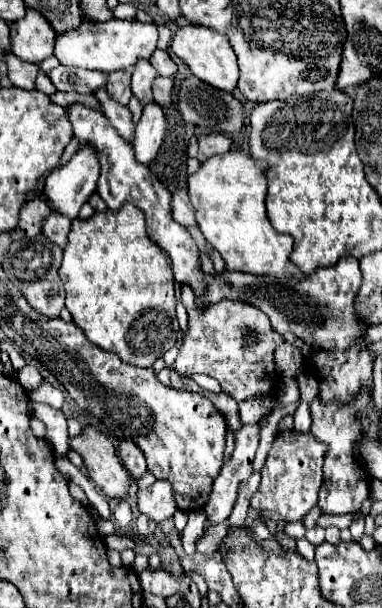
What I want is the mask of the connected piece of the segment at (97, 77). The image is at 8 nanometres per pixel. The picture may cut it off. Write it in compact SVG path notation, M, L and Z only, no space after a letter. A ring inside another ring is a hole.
M58 65L46 73L58 91L76 91L76 93L94 93L94 89L106 85L106 73L102 71L84 71L78 67Z

